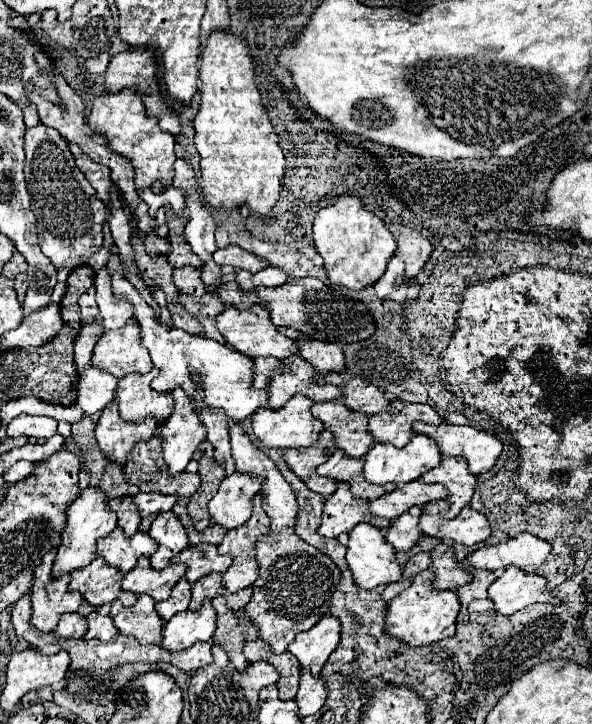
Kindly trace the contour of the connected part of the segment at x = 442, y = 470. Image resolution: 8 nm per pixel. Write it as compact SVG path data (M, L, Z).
M444 458L438 468L422 474L422 482L440 482L448 486L448 514L458 516L464 506L470 504L470 498L476 488L476 476L468 472L468 460L464 458Z

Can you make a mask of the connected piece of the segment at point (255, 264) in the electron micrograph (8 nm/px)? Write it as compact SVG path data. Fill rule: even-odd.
M228 246L224 250L216 250L214 260L216 260L216 264L232 264L234 268L248 270L252 274L256 274L258 270L270 266L268 260L264 260L264 258L260 258L260 256L244 250L240 246Z

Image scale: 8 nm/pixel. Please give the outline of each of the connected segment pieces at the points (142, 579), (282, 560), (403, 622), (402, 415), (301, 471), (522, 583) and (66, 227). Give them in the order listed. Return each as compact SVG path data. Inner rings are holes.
M170 564L164 570L154 570L150 566L136 566L130 570L124 580L122 588L134 594L148 594L156 602L166 600L170 596L172 586L184 576L184 564Z
M232 422L228 430L236 472L258 474L264 478L260 494L264 498L264 512L268 512L270 516L270 534L260 538L256 544L260 576L252 584L254 596L248 602L246 616L258 624L262 640L266 640L272 646L272 652L279 655L286 651L286 646L294 640L298 632L312 628L324 614L332 614L332 596L336 584L340 582L340 578L344 578L344 572L340 572L332 558L328 558L326 554L296 536L296 496L290 484L278 472L276 464L248 438L240 424ZM304 618L308 618L310 622L304 622ZM288 632L292 632L290 638Z
M432 570L420 572L414 582L390 600L386 610L386 632L400 638L408 646L426 646L442 638L452 638L456 632L456 616L460 612L460 600L454 590L432 588Z
M396 400L394 402L394 414L386 412L386 414L370 416L368 428L374 434L376 442L390 442L396 448L402 448L414 438L412 424L416 420L422 420L422 422L434 424L434 426L444 422L444 418L438 416L432 406Z
M324 430L316 446L284 450L284 460L296 472L296 476L310 486L312 492L318 492L324 498L328 498L332 496L332 492L336 492L336 482L332 478L320 476L316 468L324 464L324 460L328 460L334 450L336 450L334 434L332 430Z
M506 566L504 574L490 584L488 598L494 602L496 612L504 616L510 616L534 602L562 604L562 600L552 596L548 590L544 576L526 574L516 566Z
M38 124L26 130L26 166L24 178L32 198L32 212L36 214L38 244L56 268L76 268L86 264L102 246L102 226L106 220L106 204L96 198L96 190L76 170L74 156L66 140L52 128Z

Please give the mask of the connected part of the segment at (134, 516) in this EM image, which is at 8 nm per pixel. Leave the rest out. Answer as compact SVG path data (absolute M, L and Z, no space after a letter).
M120 496L120 498L114 498L108 502L108 506L118 514L118 526L126 532L126 536L130 538L138 526L140 526L140 510L138 506L132 502L130 496Z

